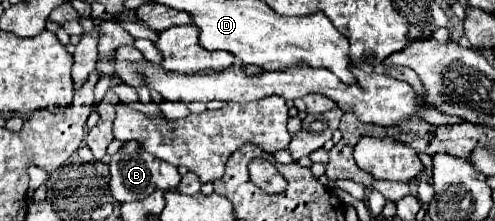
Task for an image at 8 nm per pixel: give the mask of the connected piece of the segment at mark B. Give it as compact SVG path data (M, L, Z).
M126 142L122 150L118 150L110 160L110 192L118 204L128 202L128 196L136 196L136 200L150 196L154 190L174 190L180 182L180 174L176 166L170 166L168 162L162 162L154 158L150 152L146 152L136 142Z

